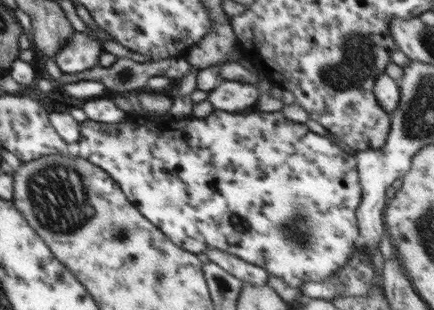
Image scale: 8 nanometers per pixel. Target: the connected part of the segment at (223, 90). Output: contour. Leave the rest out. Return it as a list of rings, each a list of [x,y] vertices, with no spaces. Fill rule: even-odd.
[[[221,80],[210,91],[206,100],[212,103],[214,109],[236,112],[252,107],[258,101],[258,97],[260,97],[258,89],[248,85],[248,83],[238,83],[236,80]]]

